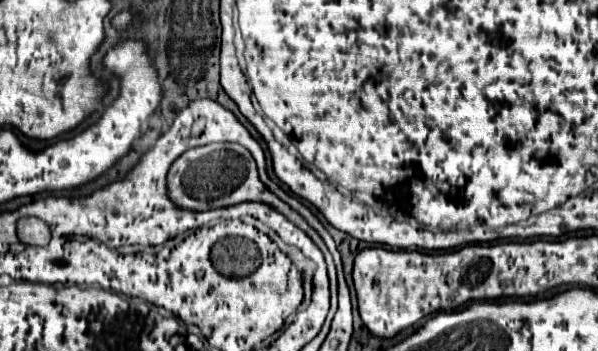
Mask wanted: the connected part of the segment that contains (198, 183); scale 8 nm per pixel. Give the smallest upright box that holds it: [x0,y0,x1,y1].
[167,142,295,214]

